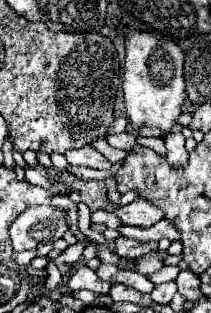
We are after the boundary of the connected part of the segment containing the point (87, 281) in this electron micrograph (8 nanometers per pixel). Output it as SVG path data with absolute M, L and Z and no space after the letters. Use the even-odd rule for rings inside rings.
M75 264L73 266L73 272L67 276L67 286L73 292L87 288L87 290L97 292L97 294L107 294L109 288L111 288L111 284L103 282L87 264Z

